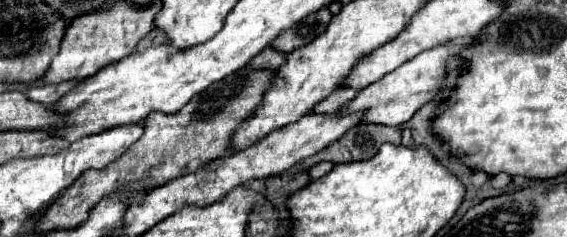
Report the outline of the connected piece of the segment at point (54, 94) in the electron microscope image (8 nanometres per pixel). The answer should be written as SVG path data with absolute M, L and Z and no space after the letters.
M70 80L70 82L62 82L62 84L46 84L46 86L34 86L26 92L26 96L32 102L40 102L42 106L52 106L62 94L66 94L68 90L72 90L78 84L78 80Z

